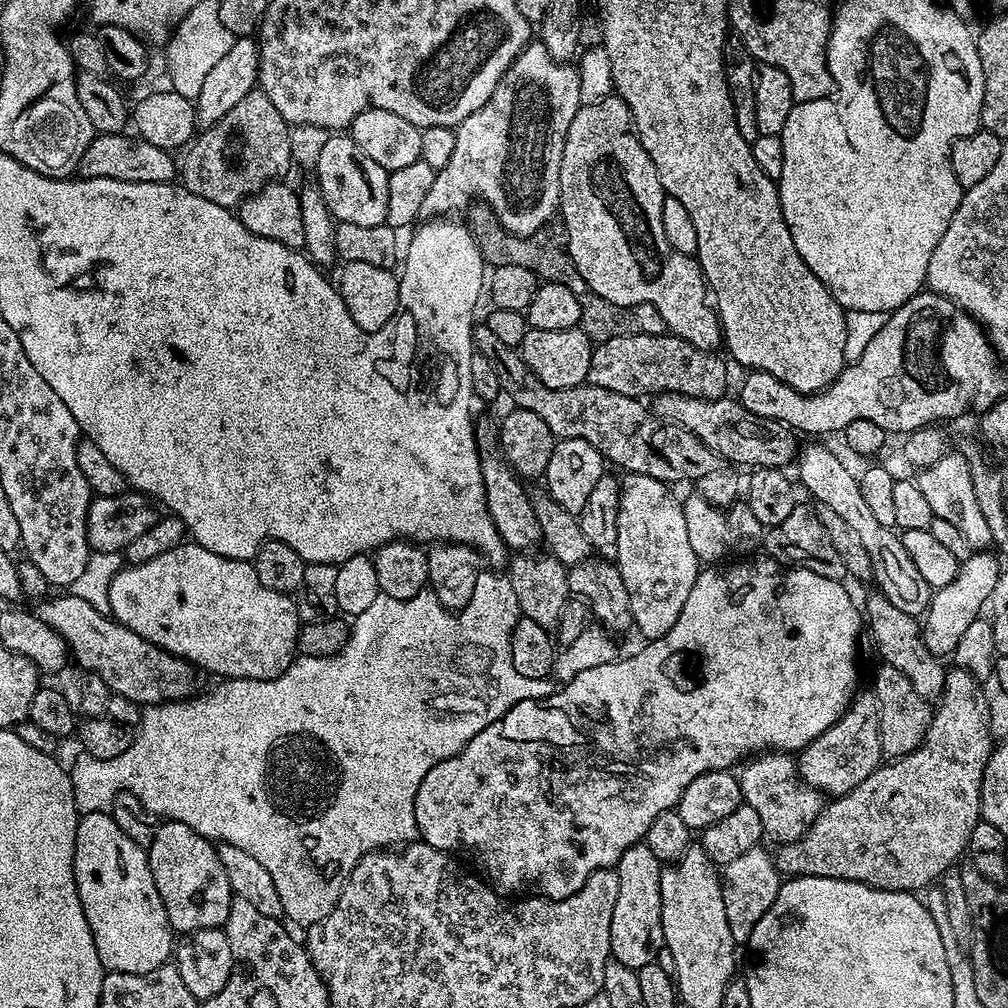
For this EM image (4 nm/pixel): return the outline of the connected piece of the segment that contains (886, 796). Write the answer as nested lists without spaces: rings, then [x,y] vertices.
[[[953,667],[951,670],[945,671],[944,691],[938,697],[938,703],[935,705],[932,721],[928,724],[923,742],[910,754],[895,757],[891,762],[881,763],[879,768],[872,771],[870,778],[866,778],[866,782],[858,782],[858,786],[854,786],[854,790],[850,790],[845,796],[837,796],[831,802],[825,803],[819,814],[817,814],[816,820],[800,838],[796,841],[781,843],[774,852],[776,868],[780,871],[781,877],[821,876],[822,878],[842,878],[843,880],[862,882],[863,884],[869,884],[871,888],[881,888],[891,892],[915,893],[917,890],[924,890],[935,885],[944,871],[953,867],[959,856],[963,857],[965,855],[970,830],[974,830],[974,826],[980,823],[982,819],[980,814],[980,783],[984,777],[984,767],[988,759],[992,757],[994,747],[988,692],[984,687],[985,685],[981,681],[971,676],[964,668]]]

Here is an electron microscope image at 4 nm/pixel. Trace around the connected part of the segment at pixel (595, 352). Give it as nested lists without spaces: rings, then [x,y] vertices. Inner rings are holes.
[[[636,332],[631,336],[610,338],[610,342],[593,347],[587,383],[637,398],[647,397],[647,392],[680,392],[684,396],[718,400],[727,393],[724,391],[728,388],[728,368],[724,365],[725,357],[716,355],[720,354],[702,352],[671,334],[651,336]]]

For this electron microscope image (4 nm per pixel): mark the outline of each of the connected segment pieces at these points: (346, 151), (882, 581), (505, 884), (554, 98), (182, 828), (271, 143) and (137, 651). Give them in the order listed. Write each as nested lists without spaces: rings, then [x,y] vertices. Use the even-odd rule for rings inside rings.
[[[332,134],[314,169],[315,183],[336,222],[354,222],[358,226],[378,226],[386,218],[388,171],[369,158],[348,134]]]
[[[808,442],[808,444],[799,449],[798,465],[800,464],[800,480],[804,483],[804,488],[813,496],[816,504],[825,504],[830,506],[830,510],[834,510],[841,518],[854,529],[854,535],[862,541],[862,547],[866,549],[866,554],[870,554],[870,562],[872,563],[872,574],[874,584],[879,591],[894,606],[898,606],[898,610],[906,610],[906,614],[919,617],[921,614],[927,613],[928,604],[932,601],[933,589],[922,578],[922,574],[918,574],[918,570],[914,566],[914,562],[910,562],[910,554],[906,554],[906,546],[902,546],[899,535],[893,529],[882,526],[882,522],[878,522],[878,518],[874,518],[874,513],[866,507],[866,502],[862,498],[862,490],[860,489],[860,481],[857,473],[851,472],[830,449],[824,445],[824,442]]]
[[[752,558],[701,570],[686,597],[686,606],[682,606],[682,614],[678,614],[678,622],[674,622],[674,626],[670,626],[662,638],[647,641],[643,645],[645,648],[638,649],[625,660],[614,658],[606,665],[579,669],[577,676],[561,692],[553,691],[542,700],[518,702],[501,720],[494,721],[486,726],[486,730],[474,734],[474,738],[470,738],[470,742],[466,742],[458,754],[433,766],[426,778],[422,778],[414,798],[414,818],[419,839],[443,852],[465,852],[472,856],[483,879],[501,894],[531,894],[546,900],[570,898],[570,894],[586,886],[586,878],[590,878],[590,874],[602,868],[615,868],[630,846],[641,843],[648,835],[650,822],[654,822],[658,814],[673,811],[680,803],[682,790],[686,790],[694,778],[707,772],[735,769],[745,758],[765,750],[799,753],[800,749],[814,742],[818,734],[830,730],[830,726],[838,722],[840,715],[852,703],[858,688],[856,660],[852,657],[852,640],[848,637],[852,596],[843,588],[845,585],[841,581],[822,578],[822,574],[814,574],[805,568],[781,566],[771,558],[748,559]]]
[[[529,42],[518,58],[514,58],[506,74],[502,74],[486,106],[482,106],[482,110],[474,110],[470,118],[456,125],[454,155],[446,166],[436,169],[434,186],[430,186],[426,202],[422,202],[421,217],[448,218],[456,214],[452,212],[463,213],[479,198],[492,208],[506,231],[513,232],[515,236],[529,236],[537,232],[557,215],[560,207],[562,150],[566,146],[570,122],[574,122],[574,114],[578,114],[581,103],[575,67],[550,58],[546,46],[539,42]]]
[[[177,820],[161,823],[157,827],[154,842],[146,850],[148,865],[150,874],[154,874],[154,886],[158,886],[162,906],[166,906],[173,933],[187,934],[224,927],[234,893],[216,850],[217,845],[213,841]]]
[[[254,90],[213,126],[205,128],[187,145],[178,176],[183,187],[206,202],[235,209],[247,196],[271,184],[293,167],[290,154],[290,125],[278,114],[265,92]]]
[[[71,594],[56,595],[60,596],[53,595],[35,605],[36,616],[46,622],[46,626],[62,634],[71,659],[89,668],[89,673],[99,676],[109,693],[126,698],[138,706],[147,706],[186,700],[197,691],[198,672],[187,660],[171,656],[166,650],[146,642],[146,638],[134,634],[134,630],[122,626],[111,615],[90,606],[90,602],[82,598]]]

